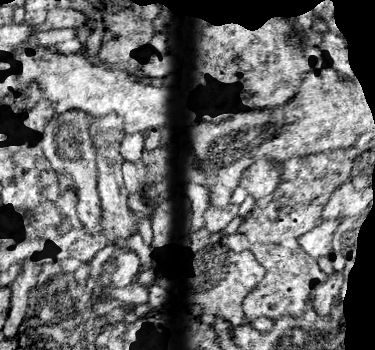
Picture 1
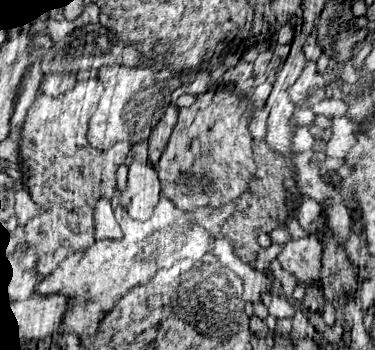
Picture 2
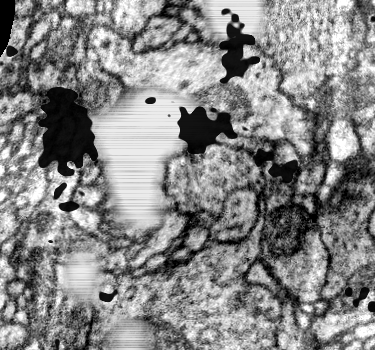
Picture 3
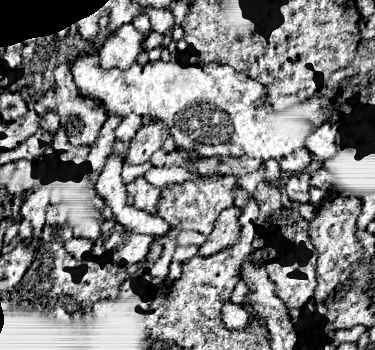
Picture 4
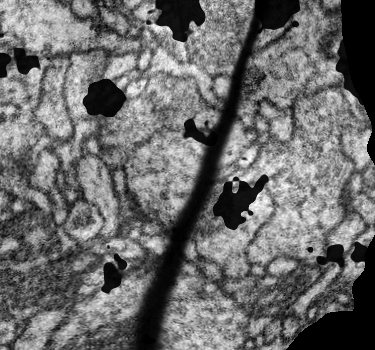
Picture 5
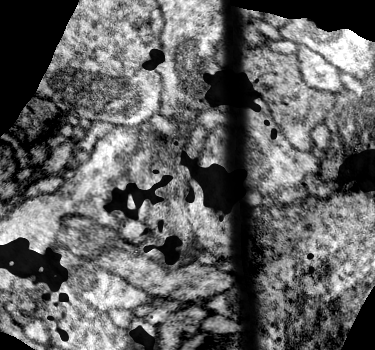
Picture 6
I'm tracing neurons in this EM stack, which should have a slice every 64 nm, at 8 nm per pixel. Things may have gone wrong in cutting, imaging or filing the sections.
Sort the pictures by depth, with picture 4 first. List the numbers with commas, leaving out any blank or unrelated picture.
4, 3, 1, 6, 5, 2

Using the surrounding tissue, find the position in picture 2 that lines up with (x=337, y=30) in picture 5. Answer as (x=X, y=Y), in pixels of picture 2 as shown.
(x=38, y=334)

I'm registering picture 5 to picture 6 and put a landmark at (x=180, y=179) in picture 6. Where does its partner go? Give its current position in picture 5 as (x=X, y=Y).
(x=173, y=117)

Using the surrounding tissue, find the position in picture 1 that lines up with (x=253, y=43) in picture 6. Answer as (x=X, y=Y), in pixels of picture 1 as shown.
(x=309, y=246)

